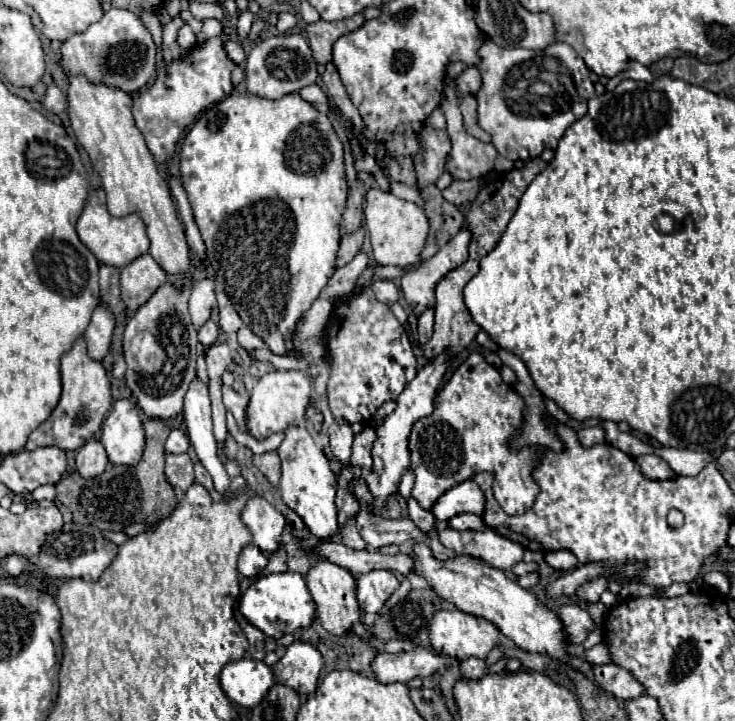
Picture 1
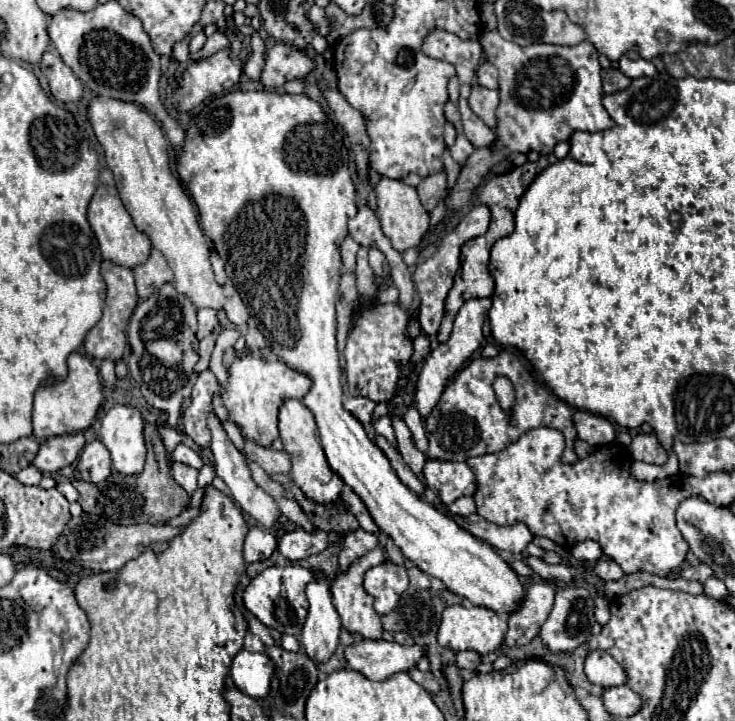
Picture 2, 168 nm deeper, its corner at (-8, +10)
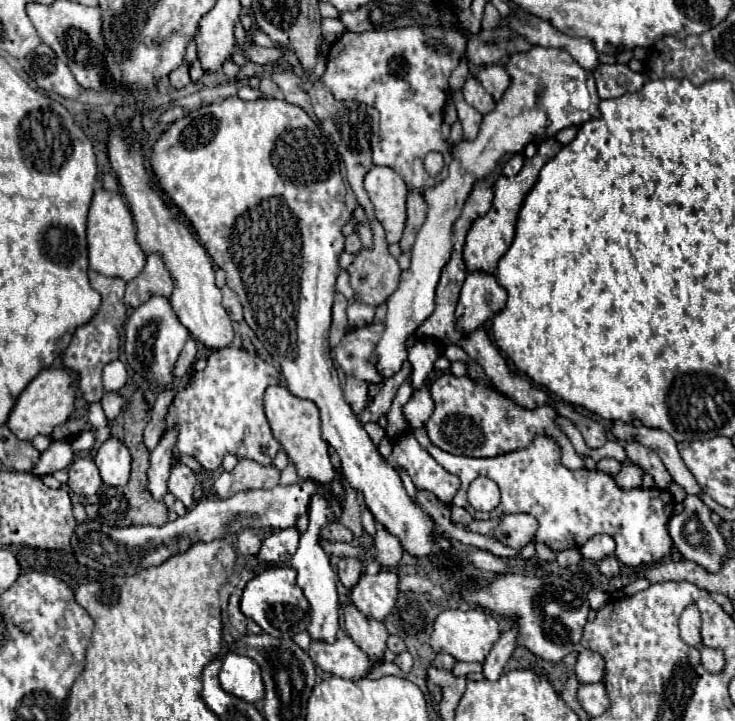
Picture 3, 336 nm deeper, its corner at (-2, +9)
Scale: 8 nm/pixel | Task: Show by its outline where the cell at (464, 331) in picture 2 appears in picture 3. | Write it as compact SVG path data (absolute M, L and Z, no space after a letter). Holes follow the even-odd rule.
M467 275L455 311L457 331L465 337L471 331L479 329L487 319L491 319L505 307L505 299L507 293L503 291L503 287L499 287L493 275Z

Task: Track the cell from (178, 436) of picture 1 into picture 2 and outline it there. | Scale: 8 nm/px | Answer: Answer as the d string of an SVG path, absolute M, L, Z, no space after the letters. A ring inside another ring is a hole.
M179 444L175 450L173 450L173 460L179 462L179 464L187 464L195 470L201 470L203 468L203 460L199 458L199 454L195 454L189 446L185 444Z

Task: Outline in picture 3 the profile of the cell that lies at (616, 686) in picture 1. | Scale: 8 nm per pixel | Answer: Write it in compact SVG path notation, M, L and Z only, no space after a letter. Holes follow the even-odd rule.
M583 649L577 657L575 675L579 683L601 683L601 677L605 677L605 661L601 661L599 653L593 653L589 649Z

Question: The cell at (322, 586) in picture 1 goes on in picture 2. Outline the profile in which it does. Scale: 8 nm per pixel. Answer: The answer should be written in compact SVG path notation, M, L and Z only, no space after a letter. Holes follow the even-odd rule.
M377 544L371 552L367 552L367 556L363 556L363 560L357 560L355 564L351 564L351 568L347 572L339 572L339 576L331 582L331 594L335 600L335 608L341 616L343 626L351 632L351 634L361 634L367 640L381 640L383 634L383 626L381 626L381 616L375 612L373 608L373 598L365 592L363 588L363 574L371 568L377 566L385 560L385 552L383 552L383 544Z

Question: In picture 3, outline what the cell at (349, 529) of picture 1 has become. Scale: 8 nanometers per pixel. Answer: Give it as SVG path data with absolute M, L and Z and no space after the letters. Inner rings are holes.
M343 557L337 565L337 577L347 589L357 583L361 571L363 571L363 563L357 561L355 557Z

